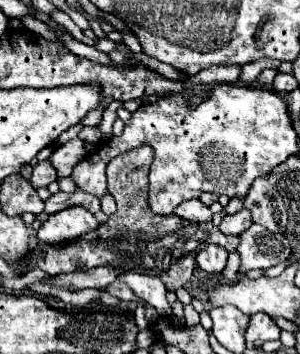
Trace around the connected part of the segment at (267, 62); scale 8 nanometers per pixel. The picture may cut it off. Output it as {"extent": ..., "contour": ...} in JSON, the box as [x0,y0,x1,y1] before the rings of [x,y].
{"extent":[239,58,281,84],"contour":[[[262,58],[259,61],[253,62],[253,64],[243,66],[243,68],[241,68],[241,76],[239,76],[239,80],[251,84],[253,80],[257,80],[257,76],[259,76],[265,68],[277,68],[280,64],[281,62],[278,60]]]}

